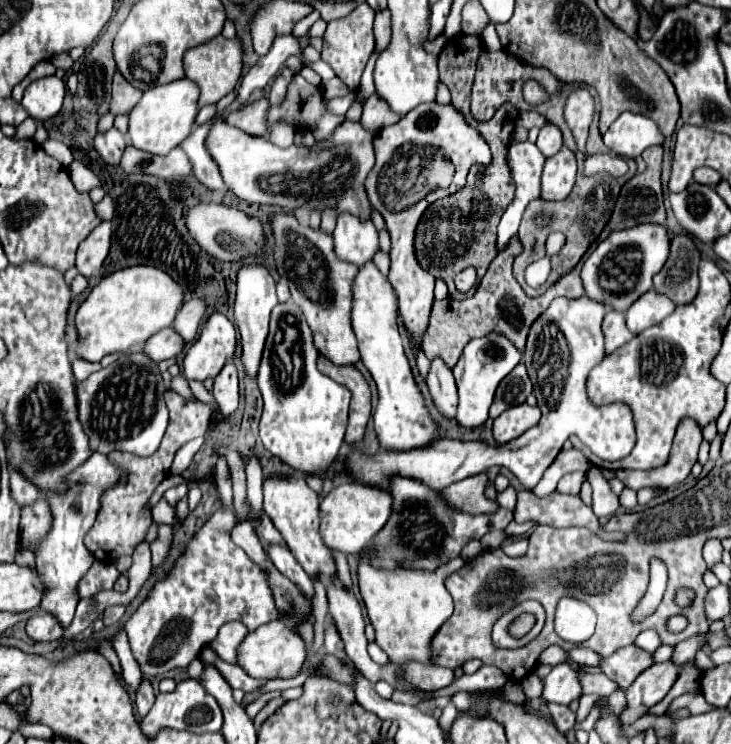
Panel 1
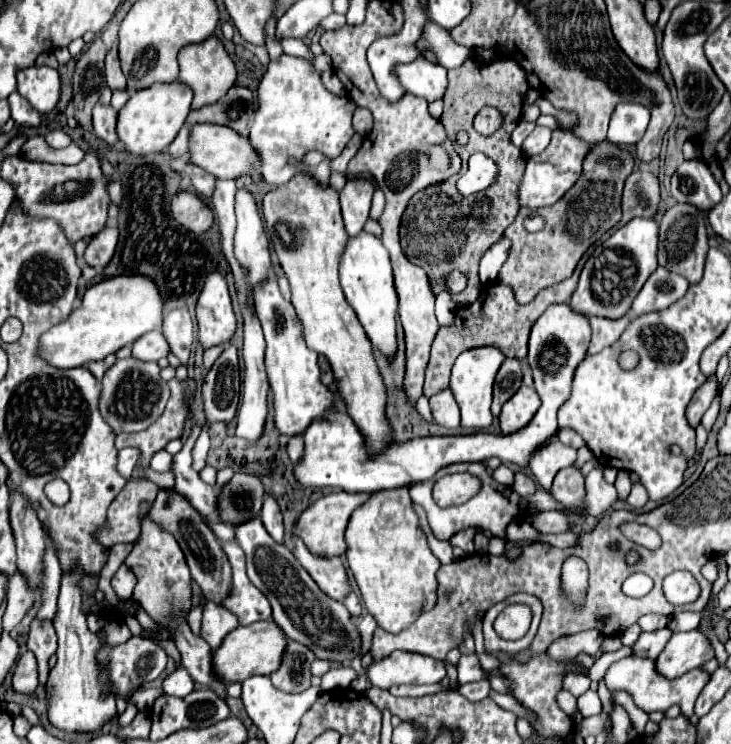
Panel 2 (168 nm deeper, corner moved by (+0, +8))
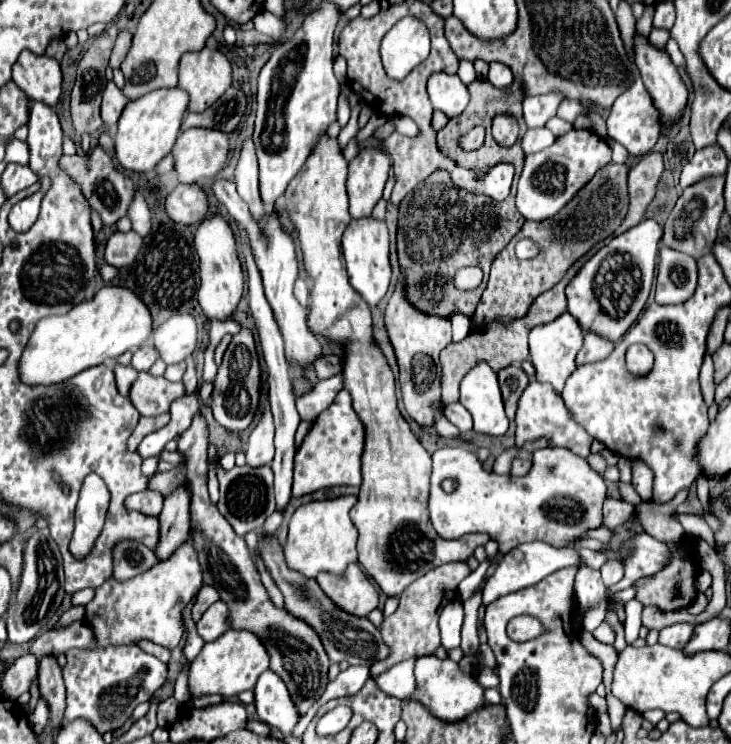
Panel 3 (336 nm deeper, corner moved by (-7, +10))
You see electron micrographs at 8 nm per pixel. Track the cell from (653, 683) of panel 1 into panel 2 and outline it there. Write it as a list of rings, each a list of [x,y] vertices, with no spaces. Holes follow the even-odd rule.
[[[691,630],[691,632],[673,634],[665,650],[655,660],[655,666],[663,678],[673,680],[687,674],[689,670],[701,668],[711,658],[713,658],[713,648],[709,640],[699,630]]]

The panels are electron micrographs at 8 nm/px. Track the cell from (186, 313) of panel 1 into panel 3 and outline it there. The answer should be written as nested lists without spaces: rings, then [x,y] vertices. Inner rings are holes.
[[[176,314],[152,334],[152,344],[166,364],[184,362],[196,348],[196,320],[190,314]]]

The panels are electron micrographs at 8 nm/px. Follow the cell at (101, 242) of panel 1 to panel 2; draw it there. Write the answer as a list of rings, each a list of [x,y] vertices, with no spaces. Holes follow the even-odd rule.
[[[105,226],[101,232],[97,232],[85,250],[87,264],[101,272],[115,252],[117,238],[119,238],[119,230],[113,226]]]

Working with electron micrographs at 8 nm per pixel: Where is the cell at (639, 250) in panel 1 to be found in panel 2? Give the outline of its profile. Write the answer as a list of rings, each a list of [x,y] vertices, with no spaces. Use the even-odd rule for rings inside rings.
[[[633,218],[615,234],[611,234],[601,246],[597,246],[589,256],[589,260],[585,262],[579,286],[569,302],[573,310],[587,316],[605,316],[605,318],[625,316],[639,290],[657,268],[657,244],[659,244],[657,232],[659,226],[655,220]]]

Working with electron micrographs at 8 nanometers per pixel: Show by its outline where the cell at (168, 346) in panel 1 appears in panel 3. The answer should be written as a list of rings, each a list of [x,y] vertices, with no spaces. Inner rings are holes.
[[[144,344],[144,346],[140,346],[140,348],[134,352],[130,366],[132,366],[134,370],[138,370],[138,372],[146,372],[146,370],[150,370],[150,366],[156,362],[156,358],[158,358],[156,348],[154,348],[152,344]]]

